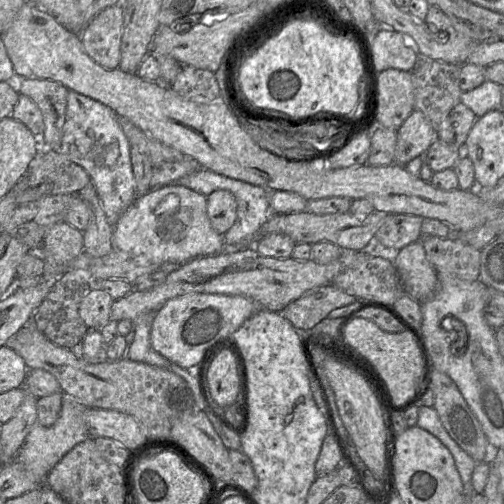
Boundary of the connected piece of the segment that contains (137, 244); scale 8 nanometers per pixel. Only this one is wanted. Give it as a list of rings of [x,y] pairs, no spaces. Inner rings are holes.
[[[171,183],[159,188],[151,189],[143,195],[138,195],[134,203],[120,216],[113,226],[113,248],[125,252],[134,258],[147,258],[154,264],[183,264],[197,257],[211,256],[223,252],[224,235],[218,234],[211,226],[207,214],[207,197],[177,183]]]

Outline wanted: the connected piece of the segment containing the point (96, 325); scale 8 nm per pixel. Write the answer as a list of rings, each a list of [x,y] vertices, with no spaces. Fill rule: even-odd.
[[[92,289],[79,304],[79,315],[88,329],[101,330],[110,321],[115,300],[103,289]]]

